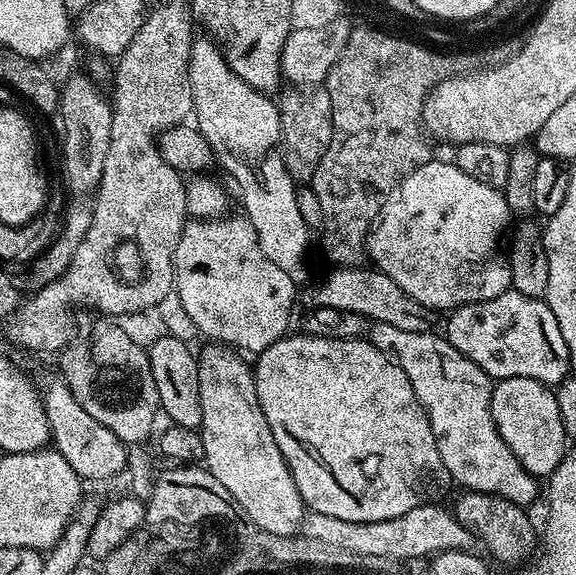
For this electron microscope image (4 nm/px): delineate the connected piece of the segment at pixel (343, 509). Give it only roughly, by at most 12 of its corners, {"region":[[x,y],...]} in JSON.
{"region":[[283,336],[256,396],[307,511],[392,520],[452,479],[369,340]]}

